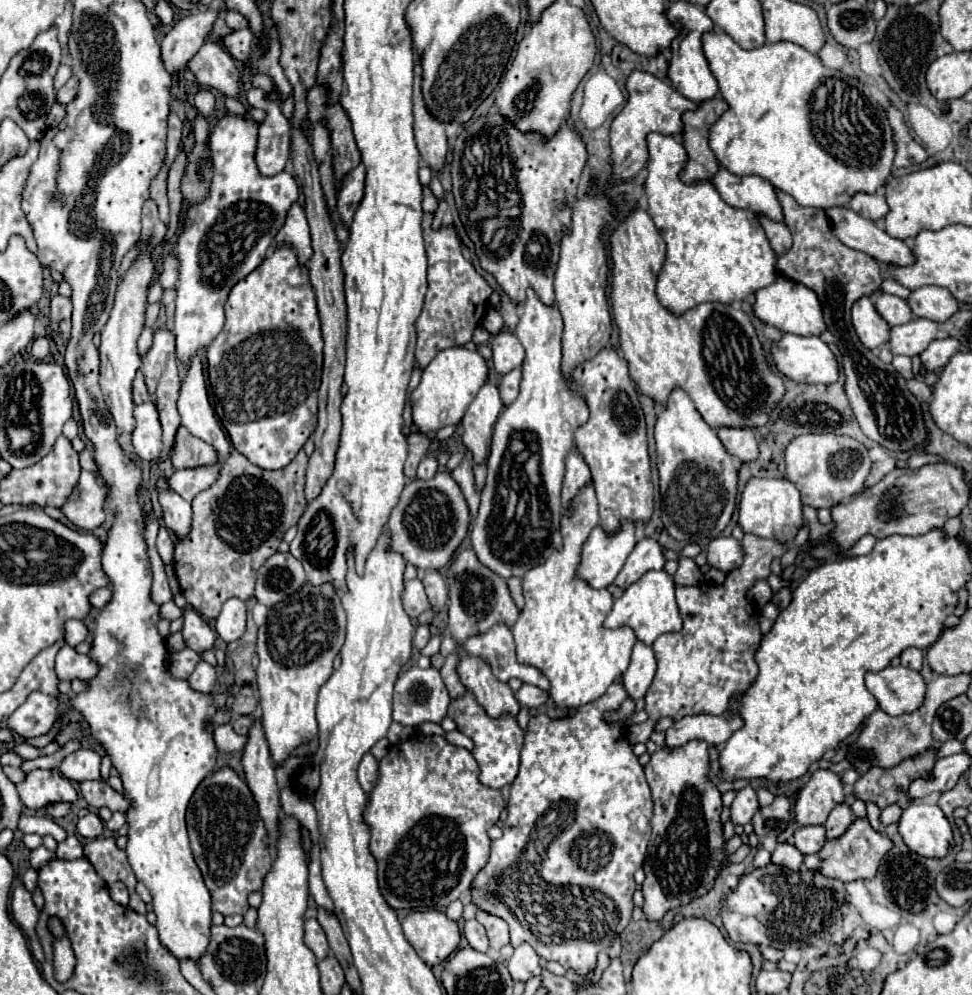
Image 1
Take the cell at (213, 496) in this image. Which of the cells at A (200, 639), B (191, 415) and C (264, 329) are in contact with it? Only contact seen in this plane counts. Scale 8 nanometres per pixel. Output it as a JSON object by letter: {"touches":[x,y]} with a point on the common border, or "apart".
{"A":{"touches":[199,613]},"B":{"touches":[227,456]},"C":{"touches":[260,466]}}

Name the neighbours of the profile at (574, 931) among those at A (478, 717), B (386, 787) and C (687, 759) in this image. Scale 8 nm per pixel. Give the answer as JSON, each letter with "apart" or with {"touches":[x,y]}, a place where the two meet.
{"A":{"touches":[520,757]},"B":{"touches":[482,868]},"C":{"touches":[651,817]}}

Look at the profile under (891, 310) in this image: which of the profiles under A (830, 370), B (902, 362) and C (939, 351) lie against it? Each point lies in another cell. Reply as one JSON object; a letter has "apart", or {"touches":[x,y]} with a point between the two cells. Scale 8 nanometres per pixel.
{"A":"apart","B":"apart","C":"apart"}

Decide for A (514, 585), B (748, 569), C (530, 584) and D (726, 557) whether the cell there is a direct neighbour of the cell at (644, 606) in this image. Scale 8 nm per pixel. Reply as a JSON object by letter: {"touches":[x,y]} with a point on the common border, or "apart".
{"A":"apart","B":{"touches":[681,618]},"C":{"touches":[618,626]},"D":"apart"}

